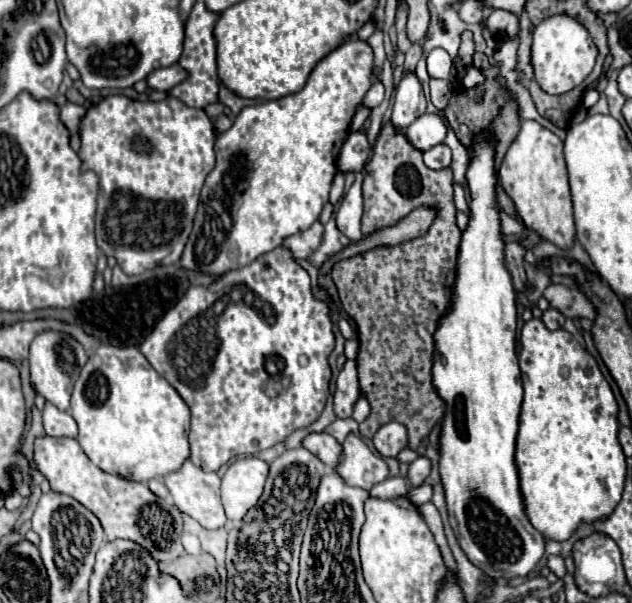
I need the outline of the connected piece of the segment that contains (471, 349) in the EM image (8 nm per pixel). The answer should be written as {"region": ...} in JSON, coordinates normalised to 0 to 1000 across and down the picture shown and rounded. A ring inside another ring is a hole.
{"region":[[[764,219],[748,232],[748,262],[739,279],[739,302],[748,322],[742,342],[742,375],[729,391],[723,428],[723,464],[717,474],[717,514],[698,531],[688,551],[688,604],[685,637],[695,657],[707,667],[695,730],[695,783],[704,806],[710,866],[739,925],[767,952],[802,949],[809,959],[834,955],[862,919],[862,892],[843,876],[831,849],[831,829],[821,803],[821,776],[815,769],[815,740],[824,687],[824,617],[815,587],[818,507],[809,458],[796,438],[796,391],[790,385],[790,345],[783,338],[783,285],[780,285],[780,235]]]}

